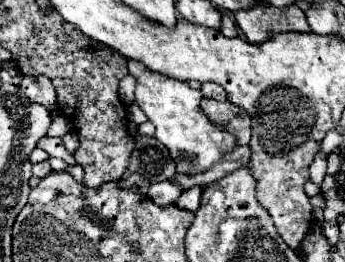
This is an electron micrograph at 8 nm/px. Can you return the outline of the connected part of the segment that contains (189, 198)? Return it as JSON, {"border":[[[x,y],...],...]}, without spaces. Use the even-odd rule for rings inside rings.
{"border":[[[193,186],[193,188],[187,188],[183,190],[183,194],[177,198],[175,204],[179,204],[179,208],[187,208],[191,212],[195,212],[201,204],[201,192],[203,188],[201,186]]]}

